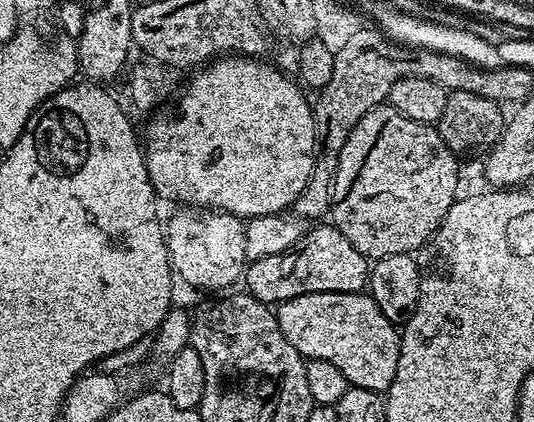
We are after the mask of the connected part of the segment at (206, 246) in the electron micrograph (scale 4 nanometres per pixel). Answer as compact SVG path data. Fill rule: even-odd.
M183 205L170 214L165 225L170 266L176 276L199 289L223 289L244 274L247 265L247 234L244 220L225 211Z

